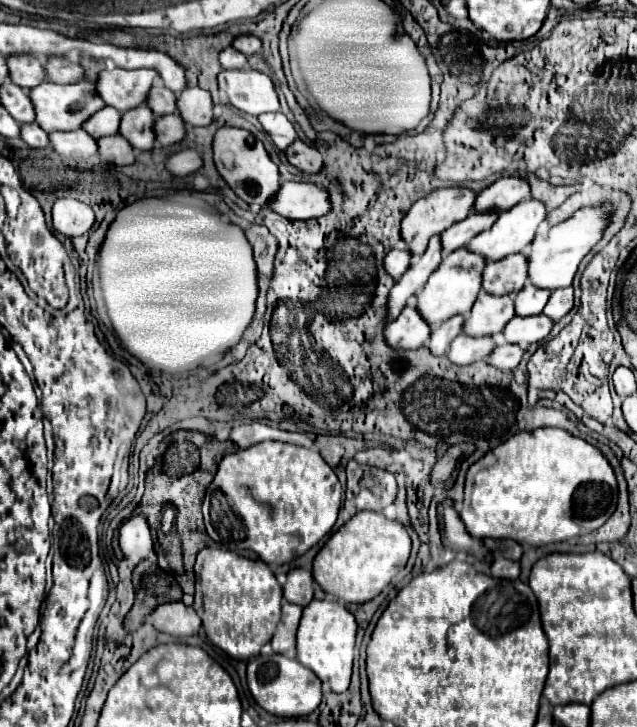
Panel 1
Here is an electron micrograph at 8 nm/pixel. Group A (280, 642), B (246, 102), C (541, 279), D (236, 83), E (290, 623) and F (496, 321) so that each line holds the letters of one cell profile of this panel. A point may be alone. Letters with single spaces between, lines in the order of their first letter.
A E
B D
C
F

